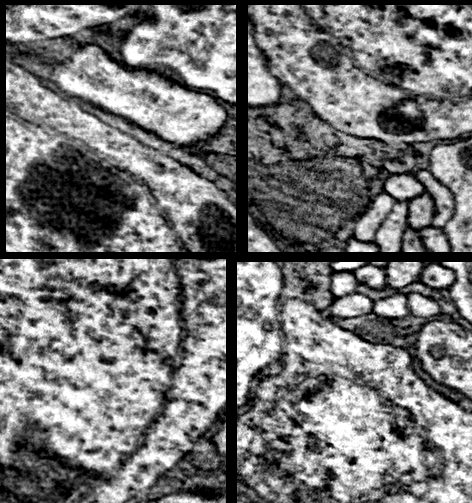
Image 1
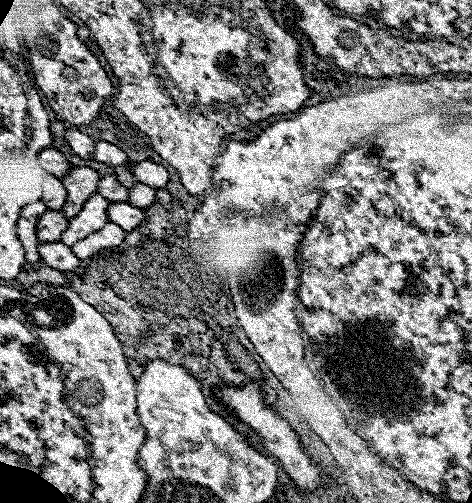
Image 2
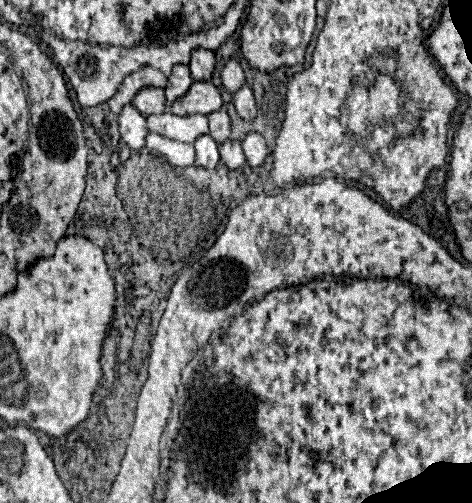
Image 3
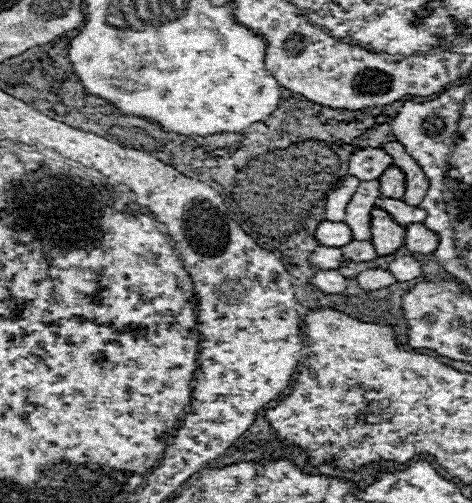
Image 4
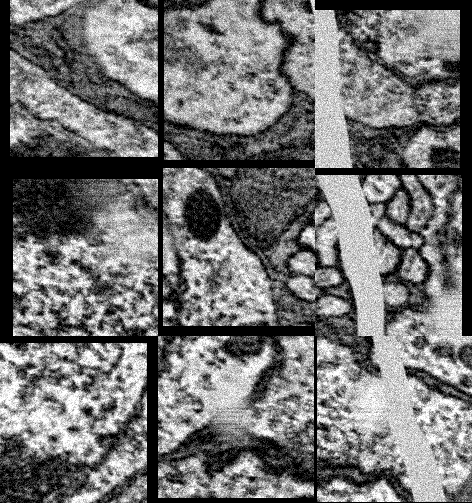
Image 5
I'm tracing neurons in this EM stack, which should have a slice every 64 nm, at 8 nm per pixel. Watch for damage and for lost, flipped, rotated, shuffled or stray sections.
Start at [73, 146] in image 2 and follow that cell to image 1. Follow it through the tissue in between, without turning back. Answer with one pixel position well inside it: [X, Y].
[421, 307]

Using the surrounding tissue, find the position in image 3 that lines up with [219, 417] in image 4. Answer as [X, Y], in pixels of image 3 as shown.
[403, 249]

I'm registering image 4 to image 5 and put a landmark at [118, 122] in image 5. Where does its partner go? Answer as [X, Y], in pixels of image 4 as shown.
[107, 146]

